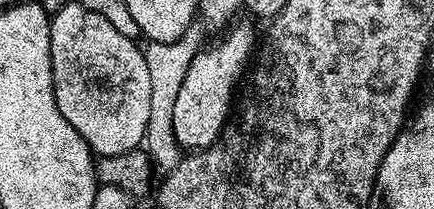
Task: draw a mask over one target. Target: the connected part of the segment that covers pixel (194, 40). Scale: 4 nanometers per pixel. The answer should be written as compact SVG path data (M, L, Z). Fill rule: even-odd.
M194 21L178 41L149 42L143 50L146 69L150 70L150 118L147 121L147 132L144 134L144 149L153 163L153 170L162 177L173 172L184 156L177 138L174 137L174 105L193 58L203 48L204 35L206 36L206 31L203 24Z

